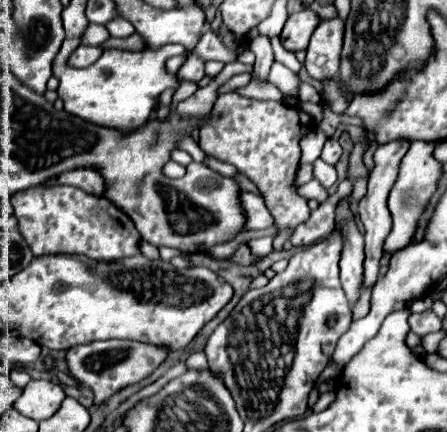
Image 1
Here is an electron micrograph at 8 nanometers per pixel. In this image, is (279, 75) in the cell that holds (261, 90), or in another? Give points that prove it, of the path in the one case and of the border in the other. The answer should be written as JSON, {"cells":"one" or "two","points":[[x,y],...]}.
{"cells":"two","points":[[268,80],[270,83],[272,83],[272,85],[278,87],[278,89],[280,89],[280,91],[282,91],[282,93],[284,93],[286,97]]}

